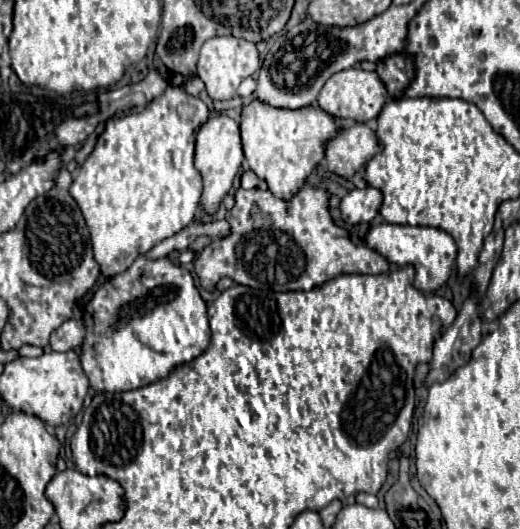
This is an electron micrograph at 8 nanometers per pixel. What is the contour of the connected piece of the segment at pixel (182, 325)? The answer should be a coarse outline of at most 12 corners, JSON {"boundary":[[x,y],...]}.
{"boundary":[[146,256],[84,308],[98,392],[166,378],[210,344],[188,270]]}

